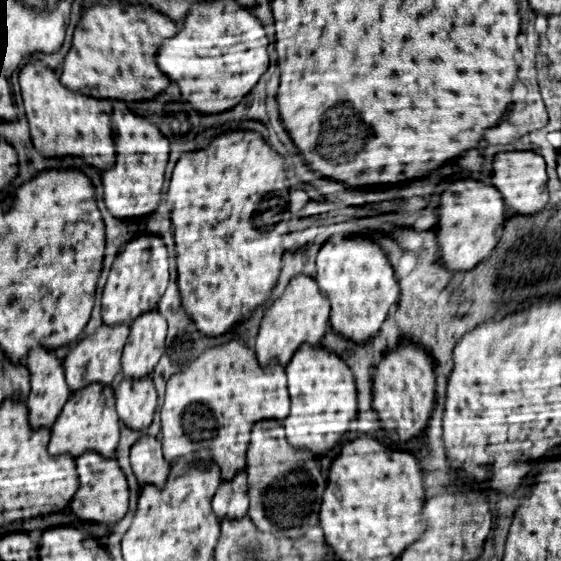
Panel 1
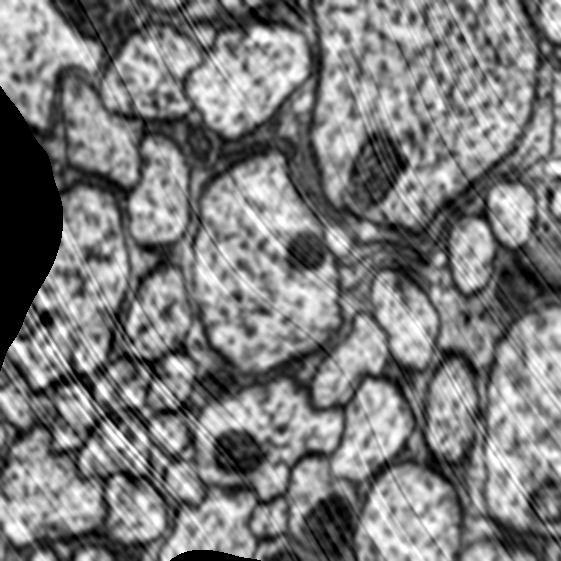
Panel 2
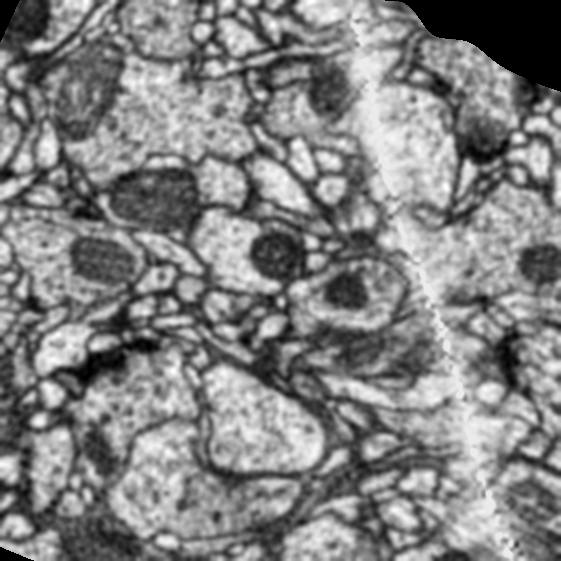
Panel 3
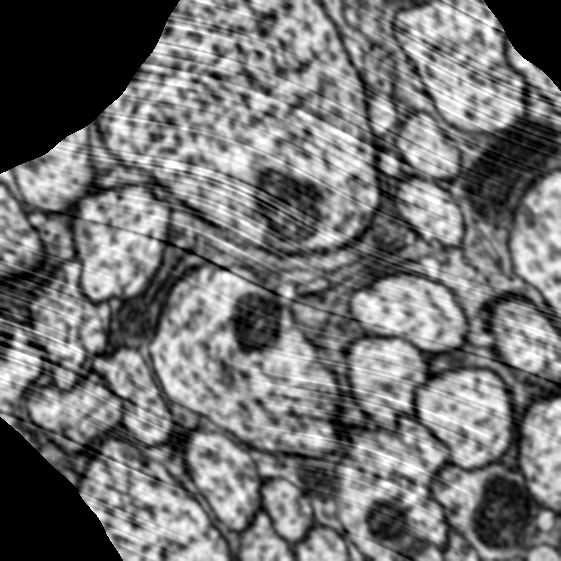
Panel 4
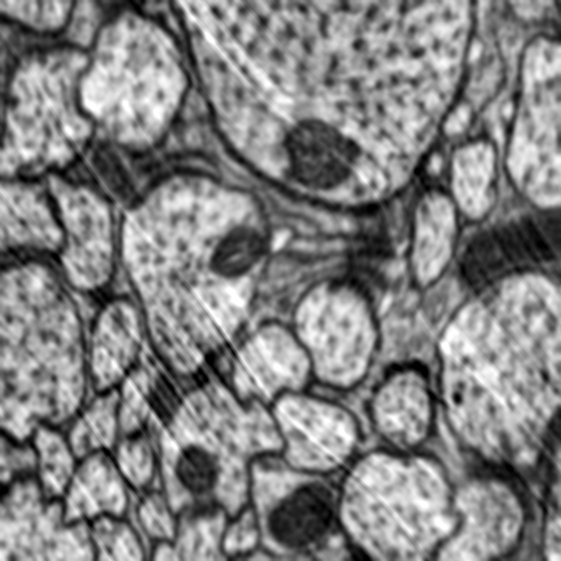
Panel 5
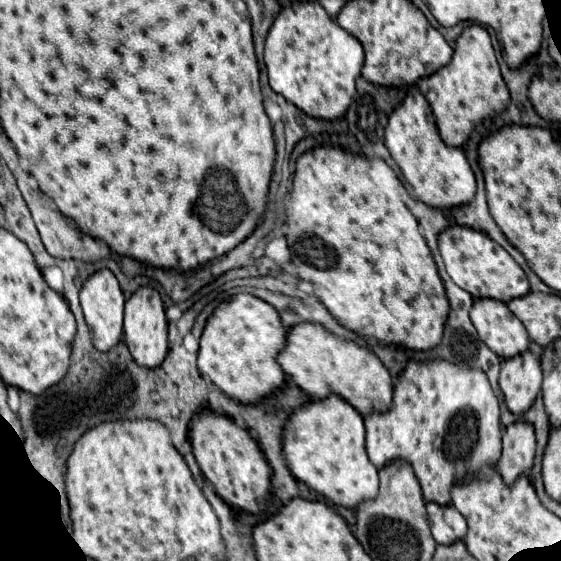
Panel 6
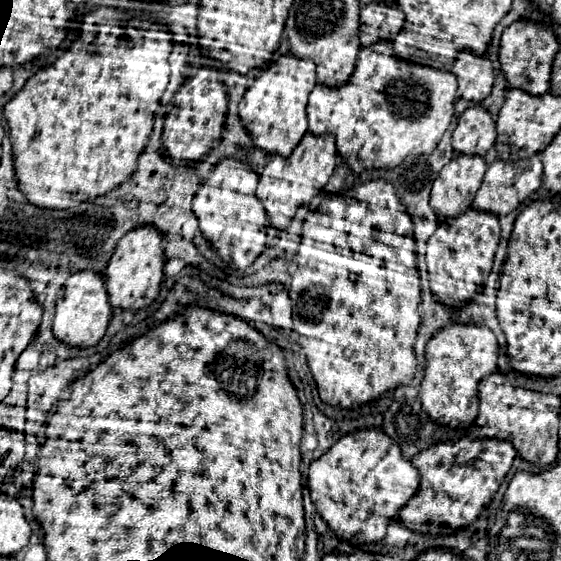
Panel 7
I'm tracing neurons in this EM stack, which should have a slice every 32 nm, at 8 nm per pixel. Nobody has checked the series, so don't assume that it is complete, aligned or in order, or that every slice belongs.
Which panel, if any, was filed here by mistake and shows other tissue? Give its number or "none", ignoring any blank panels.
3

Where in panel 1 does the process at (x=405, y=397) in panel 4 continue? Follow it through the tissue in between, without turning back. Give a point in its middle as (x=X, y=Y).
(x=301, y=315)

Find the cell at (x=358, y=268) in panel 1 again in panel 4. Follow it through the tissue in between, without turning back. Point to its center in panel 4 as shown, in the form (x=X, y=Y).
(x=400, y=304)

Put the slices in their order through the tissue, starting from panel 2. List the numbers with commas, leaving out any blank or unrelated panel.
2, 7, 6, 1, 5, 4

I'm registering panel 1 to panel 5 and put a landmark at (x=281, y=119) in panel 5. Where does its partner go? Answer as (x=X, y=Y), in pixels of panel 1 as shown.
(x=324, y=95)

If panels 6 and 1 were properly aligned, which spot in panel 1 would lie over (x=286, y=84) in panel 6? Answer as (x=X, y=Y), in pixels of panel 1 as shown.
(x=253, y=70)

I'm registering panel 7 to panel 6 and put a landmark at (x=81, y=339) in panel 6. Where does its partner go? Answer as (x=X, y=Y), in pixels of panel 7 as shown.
(x=47, y=298)

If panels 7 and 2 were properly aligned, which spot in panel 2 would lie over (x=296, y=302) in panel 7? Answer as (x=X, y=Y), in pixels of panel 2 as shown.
(x=323, y=249)

